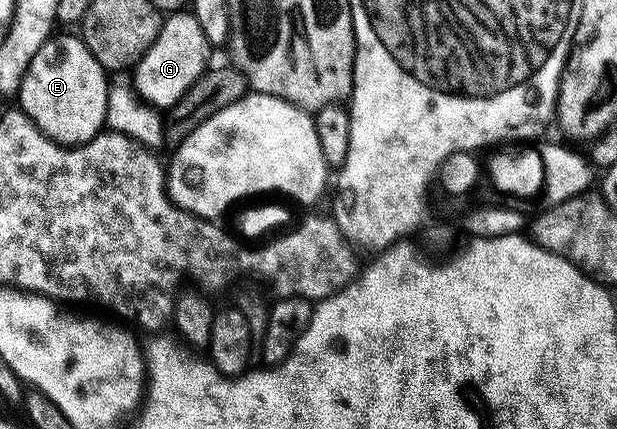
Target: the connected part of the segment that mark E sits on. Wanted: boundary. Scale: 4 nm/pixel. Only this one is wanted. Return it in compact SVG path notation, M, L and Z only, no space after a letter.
M75 33L49 38L26 68L18 91L19 109L48 138L61 146L80 146L105 129L109 75Z

